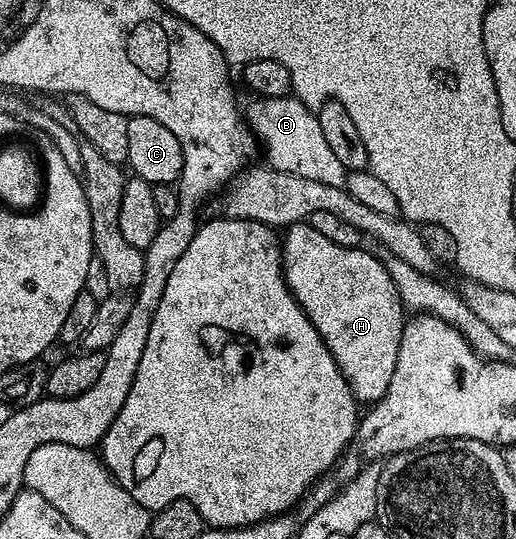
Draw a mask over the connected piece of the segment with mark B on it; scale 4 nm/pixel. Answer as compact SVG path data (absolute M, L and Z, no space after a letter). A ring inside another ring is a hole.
M293 94L287 96L254 98L244 108L243 117L256 138L263 141L268 166L288 174L300 175L303 179L314 180L327 186L344 188L349 172L337 160L320 130L318 117L314 110L306 107Z

